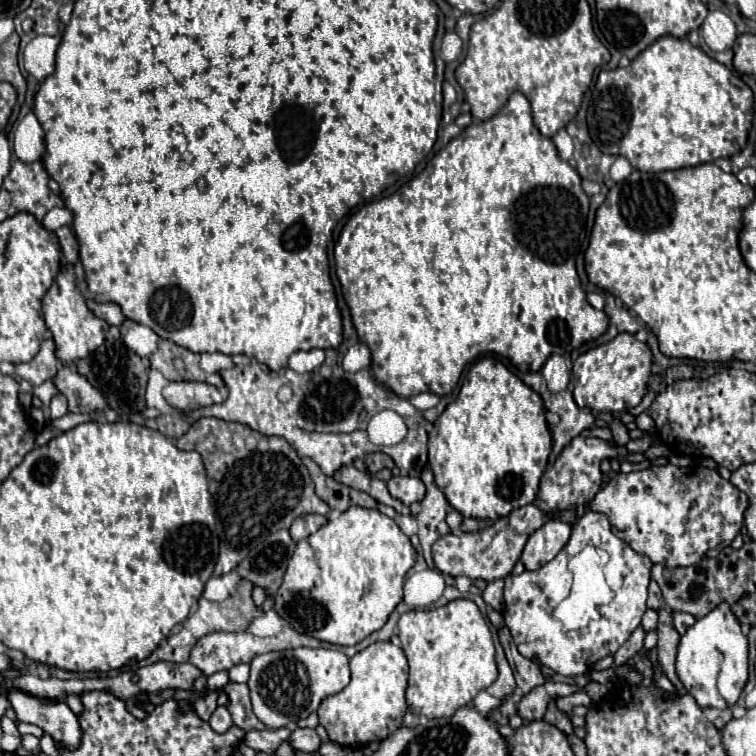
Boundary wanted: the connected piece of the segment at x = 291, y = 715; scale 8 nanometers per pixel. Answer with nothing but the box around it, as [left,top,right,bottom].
[250,649,350,729]

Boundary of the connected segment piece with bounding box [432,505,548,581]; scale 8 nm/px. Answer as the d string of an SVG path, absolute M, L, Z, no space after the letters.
M528 505L528 507L520 507L520 509L512 511L504 519L498 519L488 529L482 529L482 531L476 531L476 533L444 535L432 545L434 565L444 575L452 575L452 577L466 575L470 579L484 579L484 581L502 579L512 571L514 563L520 559L524 543L528 541L528 537L536 529L540 529L544 525L544 521L548 521L544 511L540 511L536 505Z

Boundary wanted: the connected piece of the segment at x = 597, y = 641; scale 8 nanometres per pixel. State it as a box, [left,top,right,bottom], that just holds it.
[504,511,650,675]

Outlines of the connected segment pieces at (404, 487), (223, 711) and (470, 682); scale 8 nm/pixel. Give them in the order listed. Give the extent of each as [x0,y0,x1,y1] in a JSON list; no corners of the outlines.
[[388,477,426,505],[208,705,232,733],[398,599,498,719]]

